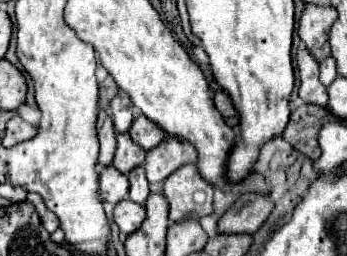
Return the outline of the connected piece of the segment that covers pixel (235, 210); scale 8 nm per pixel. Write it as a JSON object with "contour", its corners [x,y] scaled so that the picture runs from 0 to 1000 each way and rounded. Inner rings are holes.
{"contour":[[[741,754],[689,762],[683,785],[631,848],[625,895],[643,918],[671,918],[671,910],[729,918],[764,871],[781,816],[787,785],[769,762],[741,762]]]}

